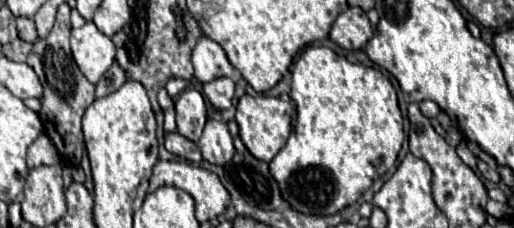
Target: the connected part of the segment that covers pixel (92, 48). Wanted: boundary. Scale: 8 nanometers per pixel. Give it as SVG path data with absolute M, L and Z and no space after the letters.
M93 21L71 31L71 53L77 67L91 83L97 83L115 61L113 41L103 35Z

